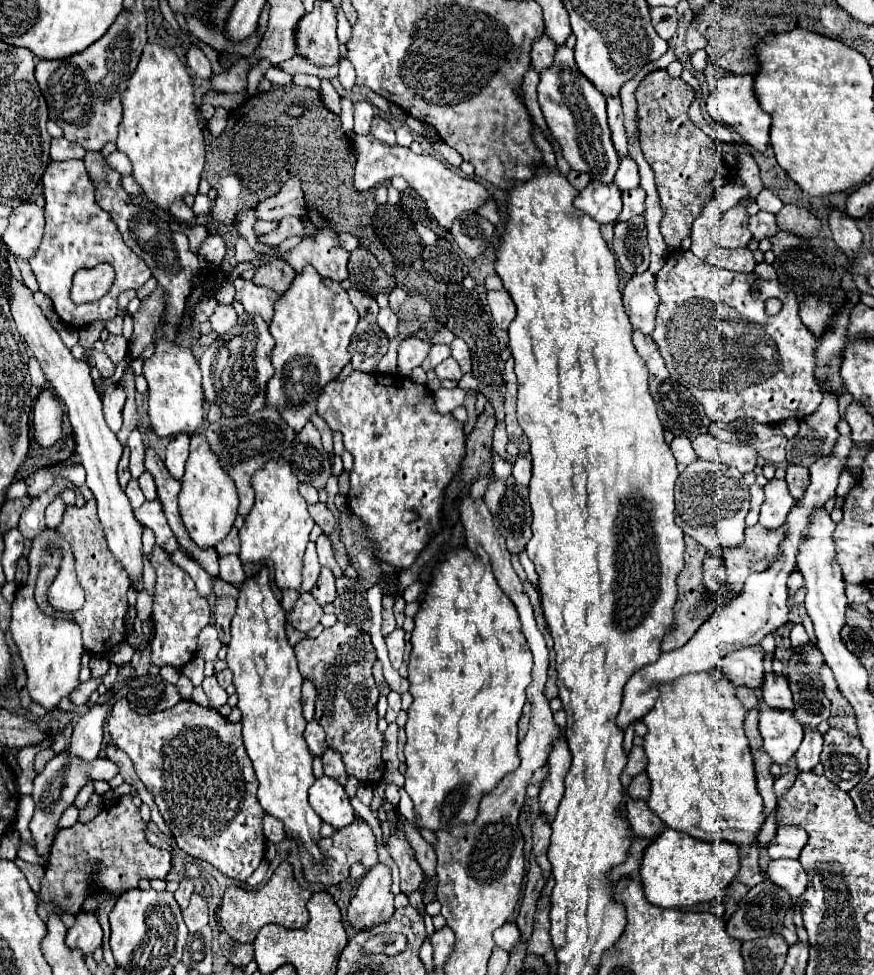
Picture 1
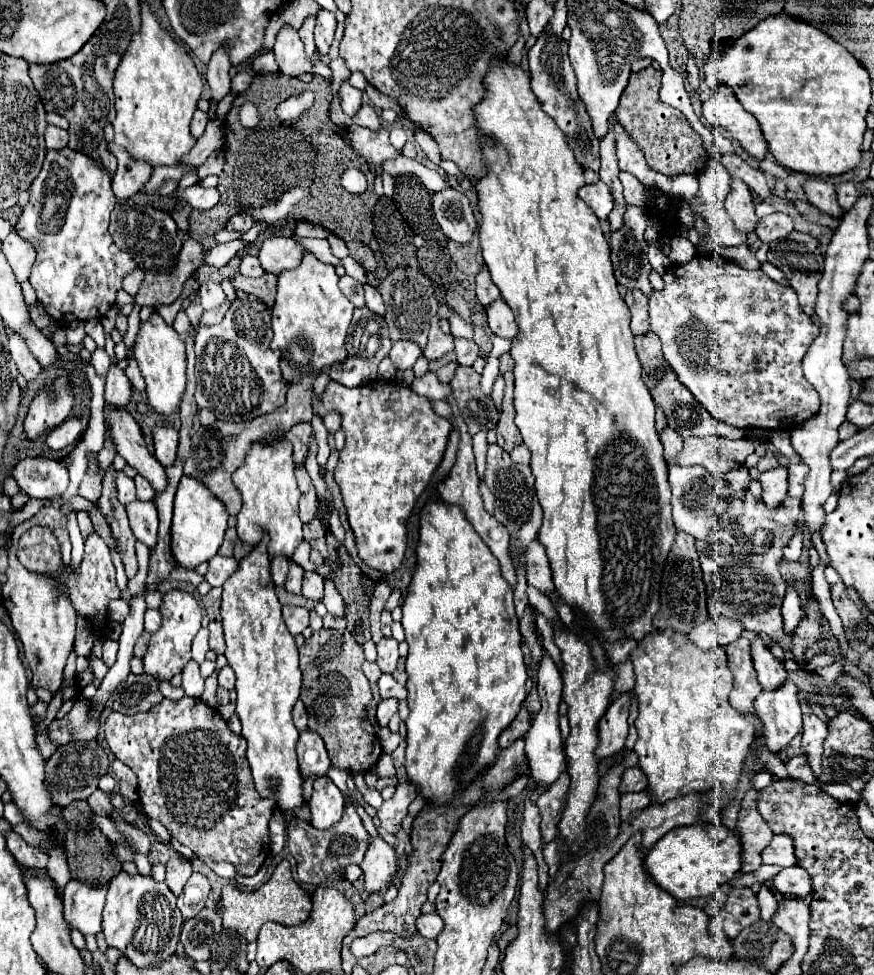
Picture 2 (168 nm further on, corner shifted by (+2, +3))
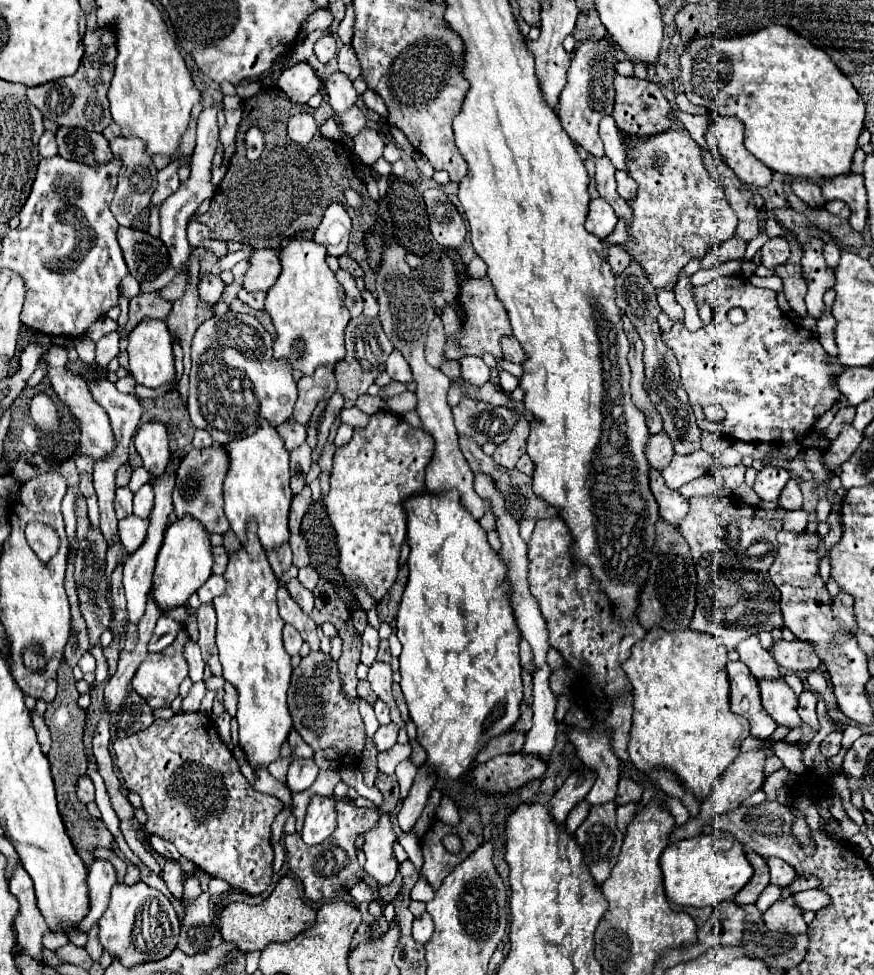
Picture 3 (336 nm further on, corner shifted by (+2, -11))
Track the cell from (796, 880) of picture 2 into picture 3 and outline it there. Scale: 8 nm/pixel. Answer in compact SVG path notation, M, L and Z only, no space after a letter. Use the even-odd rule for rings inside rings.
M823 890L797 892L797 894L793 894L793 898L797 900L799 908L803 908L803 910L813 910L813 912L817 912L817 910L829 906L829 900L831 900L829 894L825 894Z

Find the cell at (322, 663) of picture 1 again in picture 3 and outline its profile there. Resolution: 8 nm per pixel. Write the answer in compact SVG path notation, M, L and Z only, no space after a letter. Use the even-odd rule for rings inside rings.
M311 652L301 658L301 664L291 674L291 684L287 690L287 706L293 720L293 730L313 748L335 746L341 752L343 764L355 764L365 748L365 728L357 710L357 700L345 700L341 692L341 680L337 662L329 654Z

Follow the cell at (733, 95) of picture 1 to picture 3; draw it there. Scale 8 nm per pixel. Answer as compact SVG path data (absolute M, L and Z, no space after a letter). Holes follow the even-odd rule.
M715 118L707 132L707 144L715 160L729 166L735 176L755 188L771 184L771 170L759 162L743 144L743 124L737 118Z

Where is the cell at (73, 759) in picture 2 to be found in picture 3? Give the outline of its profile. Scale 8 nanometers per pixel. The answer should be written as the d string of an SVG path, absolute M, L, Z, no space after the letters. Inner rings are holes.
M81 776L81 780L77 782L77 796L85 804L95 800L95 786L93 786L93 782L87 776Z

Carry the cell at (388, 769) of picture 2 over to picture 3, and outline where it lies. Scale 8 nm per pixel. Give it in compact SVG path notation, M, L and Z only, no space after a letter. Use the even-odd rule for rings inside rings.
M390 813L384 814L373 830L367 830L363 834L365 838L363 852L367 856L365 870L377 880L377 884L383 884L383 886L391 884L399 868L399 862L393 854L393 844L397 836L393 832L390 816Z

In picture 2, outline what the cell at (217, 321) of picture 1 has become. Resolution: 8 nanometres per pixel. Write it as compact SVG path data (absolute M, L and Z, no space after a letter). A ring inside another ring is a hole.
M213 282L201 284L199 292L201 292L201 306L205 310L215 310L227 302L227 296L225 296L221 284L213 284Z

